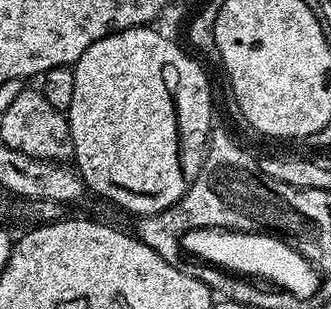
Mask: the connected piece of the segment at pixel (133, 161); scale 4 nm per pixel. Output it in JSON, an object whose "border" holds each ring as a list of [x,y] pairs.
{"border":[[[141,26],[138,28],[127,28],[121,32],[109,32],[98,42],[94,42],[78,58],[72,73],[74,74],[74,99],[70,102],[68,111],[68,125],[72,135],[72,154],[75,167],[80,176],[84,179],[89,193],[97,192],[100,196],[105,196],[112,204],[117,204],[120,208],[125,208],[128,212],[133,212],[133,217],[153,216],[170,206],[174,206],[186,194],[190,183],[189,173],[184,173],[184,164],[199,166],[204,163],[204,155],[208,152],[208,142],[214,131],[212,125],[212,88],[208,85],[208,76],[200,69],[200,64],[196,60],[191,60],[178,45],[172,40],[167,40],[160,32],[155,32],[155,27]]]}

